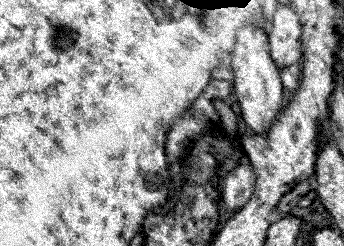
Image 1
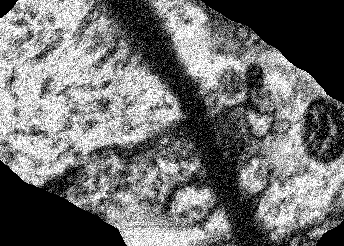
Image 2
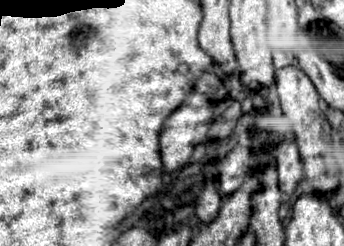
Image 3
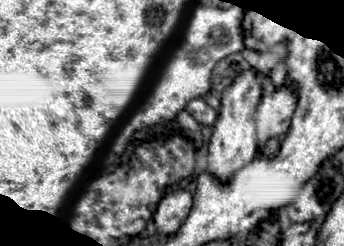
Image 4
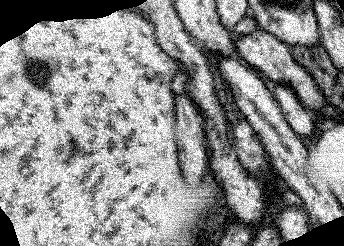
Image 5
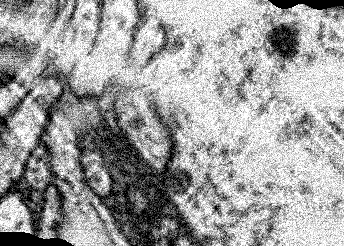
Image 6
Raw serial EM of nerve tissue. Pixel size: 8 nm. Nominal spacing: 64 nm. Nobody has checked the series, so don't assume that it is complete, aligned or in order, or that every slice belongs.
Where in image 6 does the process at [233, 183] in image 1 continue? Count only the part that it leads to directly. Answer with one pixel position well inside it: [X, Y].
[95, 171]

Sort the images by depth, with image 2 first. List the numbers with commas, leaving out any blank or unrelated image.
2, 4, 1, 6, 3, 5

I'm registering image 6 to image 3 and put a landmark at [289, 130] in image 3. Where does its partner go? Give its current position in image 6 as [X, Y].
[47, 127]

